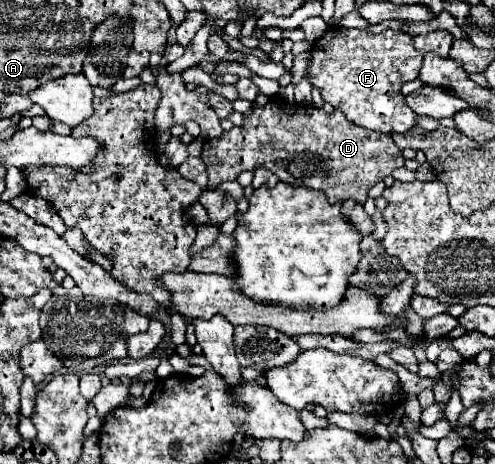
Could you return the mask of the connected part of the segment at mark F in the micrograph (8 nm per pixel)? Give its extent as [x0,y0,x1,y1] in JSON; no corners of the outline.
[306,27,422,133]

